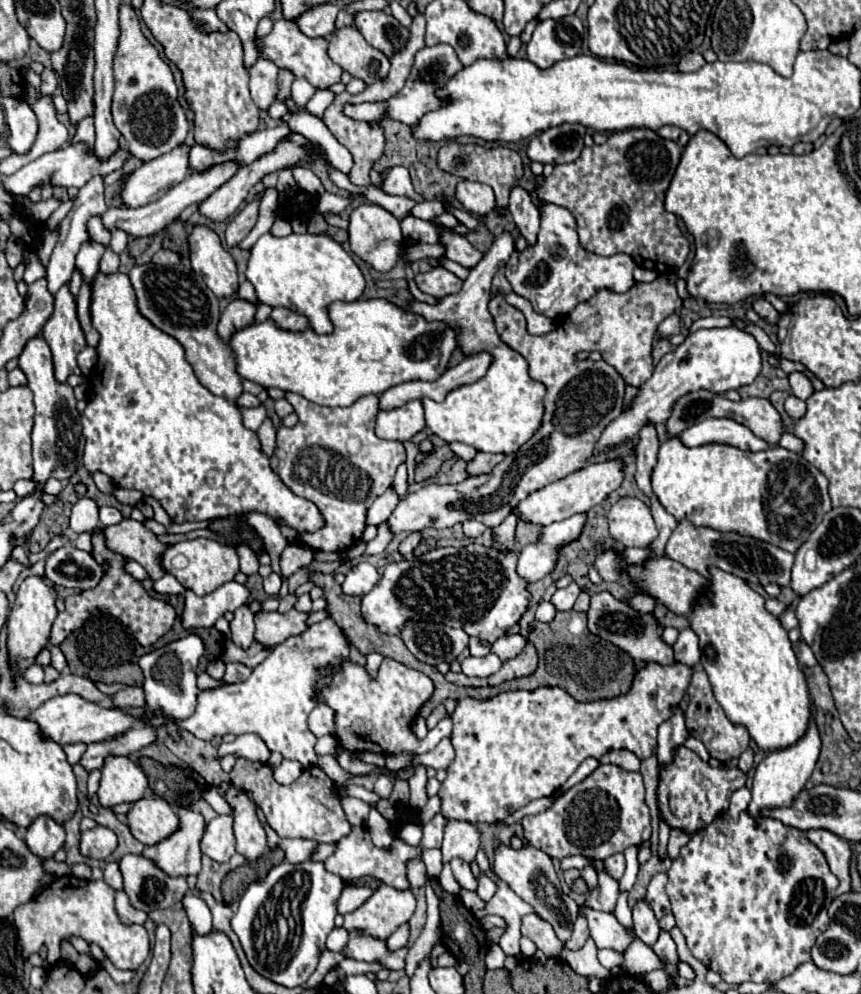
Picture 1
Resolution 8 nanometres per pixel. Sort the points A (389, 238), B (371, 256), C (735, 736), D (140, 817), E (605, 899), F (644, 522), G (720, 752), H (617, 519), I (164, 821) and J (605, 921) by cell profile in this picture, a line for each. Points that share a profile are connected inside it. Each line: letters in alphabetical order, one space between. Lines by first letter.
A B
C G
D I
E
F H
J

